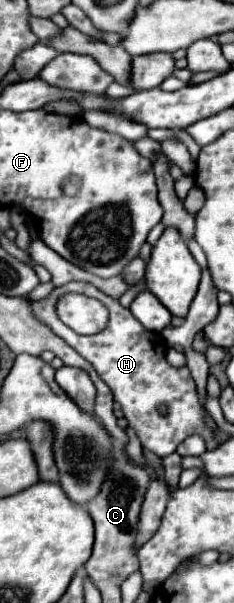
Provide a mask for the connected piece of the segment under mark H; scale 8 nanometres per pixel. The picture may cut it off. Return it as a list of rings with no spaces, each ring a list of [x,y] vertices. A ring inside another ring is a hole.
[[[70,282],[66,286],[56,288],[46,300],[32,302],[32,312],[38,316],[38,320],[48,324],[58,336],[62,336],[80,356],[90,360],[90,364],[96,368],[98,376],[112,388],[114,400],[122,406],[128,424],[136,430],[136,434],[146,450],[164,458],[164,456],[172,454],[176,450],[176,446],[192,434],[204,436],[210,450],[216,448],[216,434],[204,422],[206,412],[200,404],[196,384],[190,376],[190,370],[186,366],[184,368],[170,366],[166,362],[166,342],[164,342],[162,334],[142,328],[142,324],[132,316],[132,312],[128,308],[120,306],[118,300],[106,296],[104,292],[94,288],[92,284]],[[68,292],[78,292],[78,294],[92,296],[92,298],[100,300],[110,310],[108,326],[94,336],[78,336],[76,332],[70,330],[58,318],[58,314],[54,310],[58,298]],[[160,404],[168,406],[166,416],[162,416],[158,412]]]

